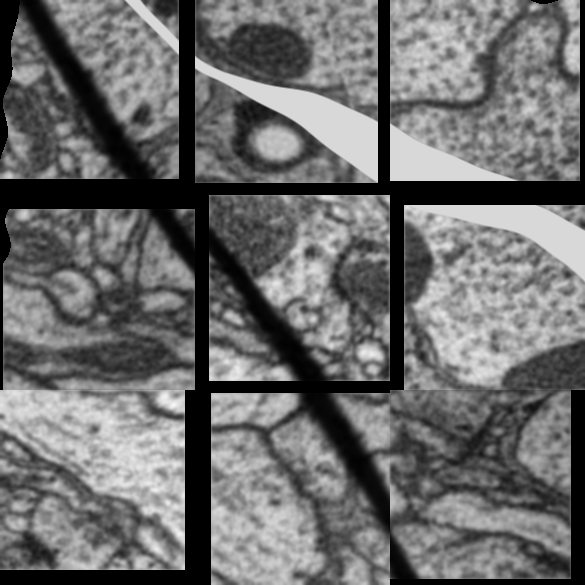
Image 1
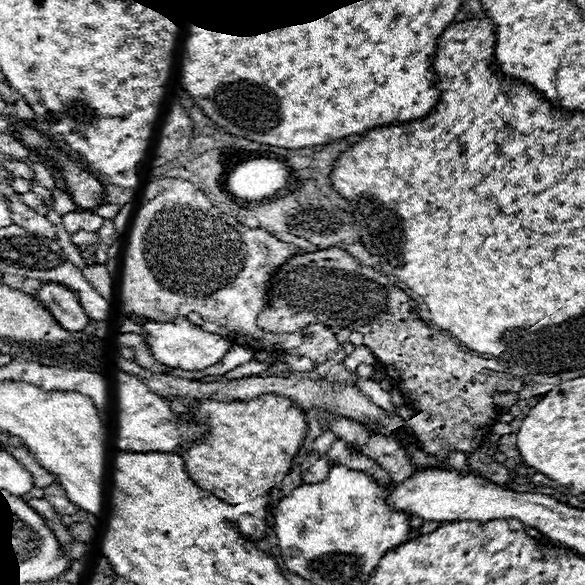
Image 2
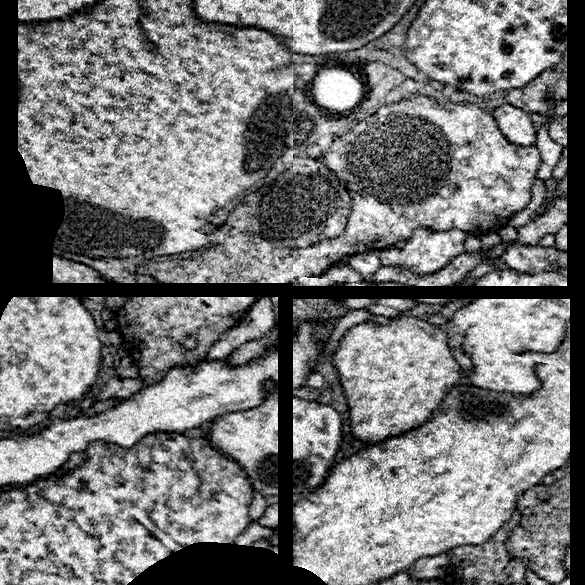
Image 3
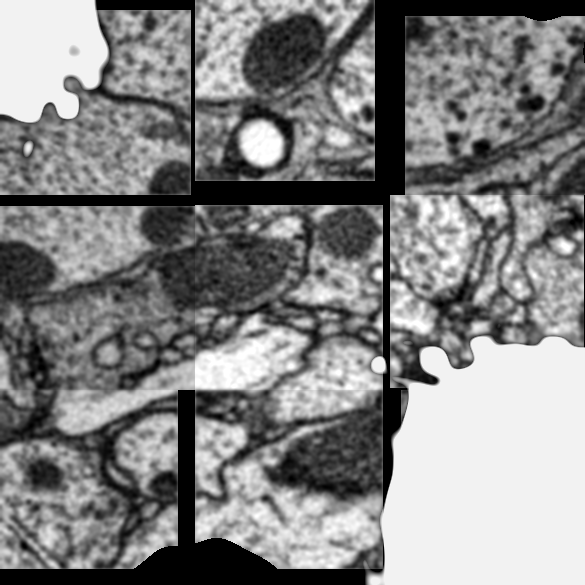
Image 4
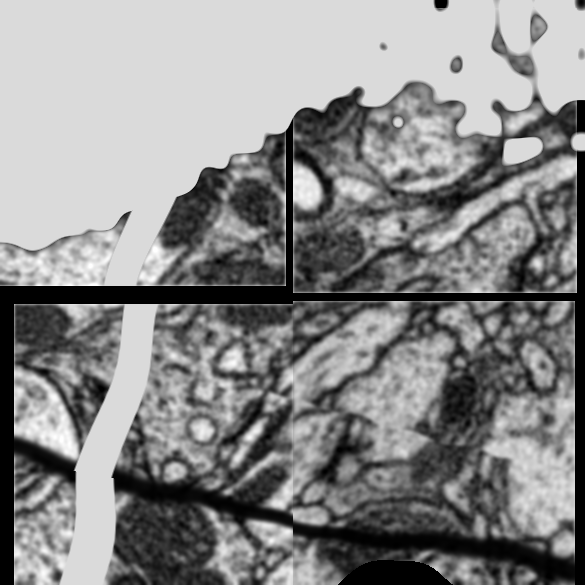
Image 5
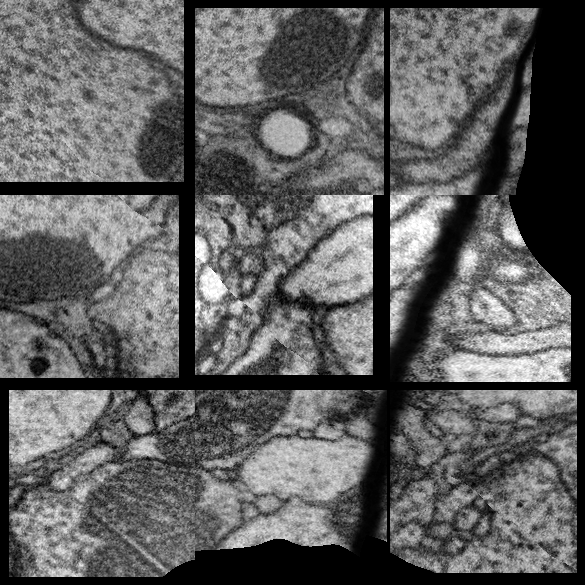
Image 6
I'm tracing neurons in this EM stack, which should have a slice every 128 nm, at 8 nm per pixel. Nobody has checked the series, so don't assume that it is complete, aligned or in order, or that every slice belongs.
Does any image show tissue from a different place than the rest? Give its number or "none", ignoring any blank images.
none

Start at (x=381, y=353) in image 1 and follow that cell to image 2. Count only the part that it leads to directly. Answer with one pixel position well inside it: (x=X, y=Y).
(x=362, y=354)

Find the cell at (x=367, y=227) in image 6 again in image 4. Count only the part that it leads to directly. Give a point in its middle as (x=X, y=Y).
(x=247, y=365)

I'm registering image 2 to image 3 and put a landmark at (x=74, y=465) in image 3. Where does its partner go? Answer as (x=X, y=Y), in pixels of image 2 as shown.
(x=536, y=536)

